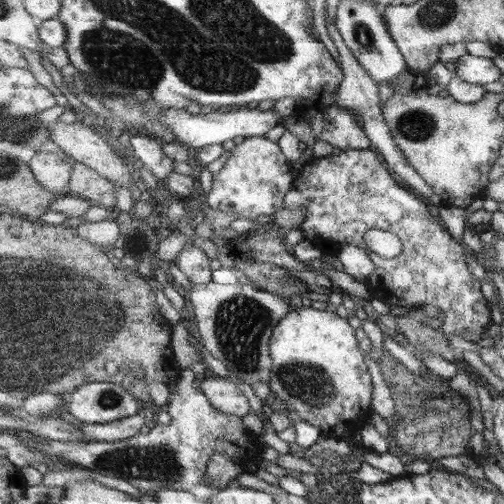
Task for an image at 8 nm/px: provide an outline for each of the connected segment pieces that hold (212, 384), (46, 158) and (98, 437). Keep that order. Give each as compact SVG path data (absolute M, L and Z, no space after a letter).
M208 374L201 378L198 385L211 401L211 405L219 411L237 417L252 413L249 398L233 382L227 382L224 377Z
M58 152L55 154L35 154L32 159L28 162L31 170L34 171L35 178L51 192L56 192L60 196L69 194L70 190L68 187L69 180L71 180L71 164L72 158L64 153Z
M141 414L127 417L105 424L82 423L81 430L88 436L88 440L99 442L117 442L137 436L141 428L147 425Z

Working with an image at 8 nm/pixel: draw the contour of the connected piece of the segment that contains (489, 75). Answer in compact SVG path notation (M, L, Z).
M466 54L456 63L455 73L471 84L491 84L497 82L502 70L493 62L493 59Z

